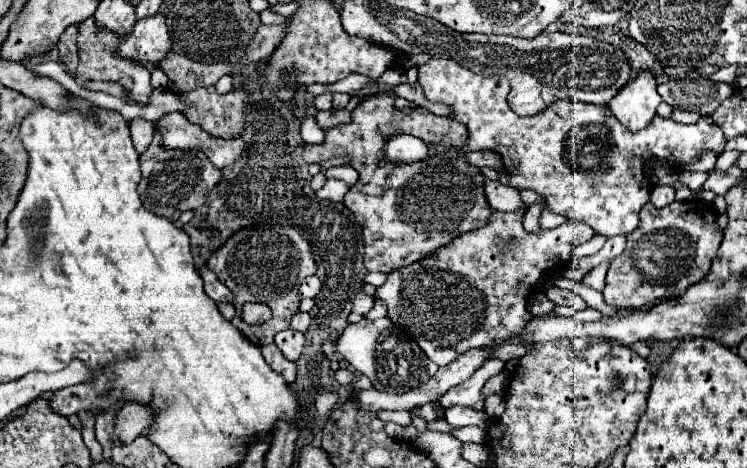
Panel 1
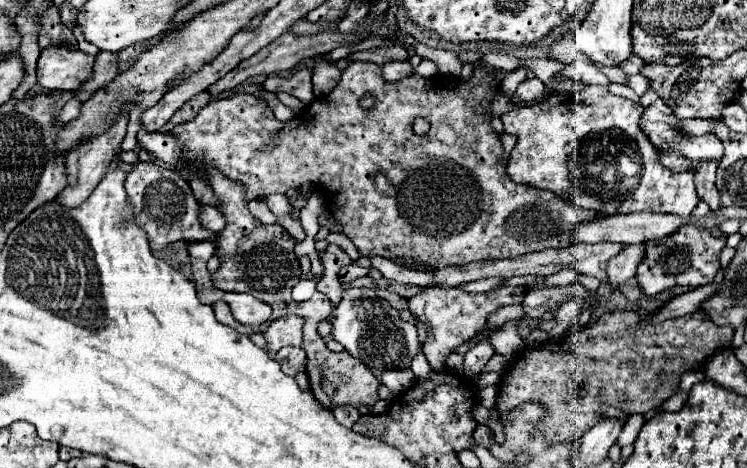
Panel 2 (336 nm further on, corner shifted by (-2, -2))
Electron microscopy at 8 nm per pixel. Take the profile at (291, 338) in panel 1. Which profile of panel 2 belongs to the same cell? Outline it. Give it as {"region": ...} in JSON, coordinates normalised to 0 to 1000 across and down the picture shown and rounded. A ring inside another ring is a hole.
{"region":[[[382,739],[368,756],[368,769],[376,778],[379,795],[387,803],[395,803],[398,795],[408,791],[411,778],[411,761],[406,744],[395,744],[395,739]]]}

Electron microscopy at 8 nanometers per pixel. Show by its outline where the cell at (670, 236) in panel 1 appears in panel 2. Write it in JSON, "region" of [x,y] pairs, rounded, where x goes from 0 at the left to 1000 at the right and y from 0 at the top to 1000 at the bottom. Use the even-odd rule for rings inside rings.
{"region":[[[928,479],[912,483],[906,496],[885,509],[885,513],[866,513],[863,517],[863,547],[861,560],[853,568],[853,611],[863,632],[877,632],[888,620],[914,611],[914,615],[936,615],[952,607],[965,577],[963,568],[963,538],[971,526],[973,504],[954,487],[938,491]]]}

